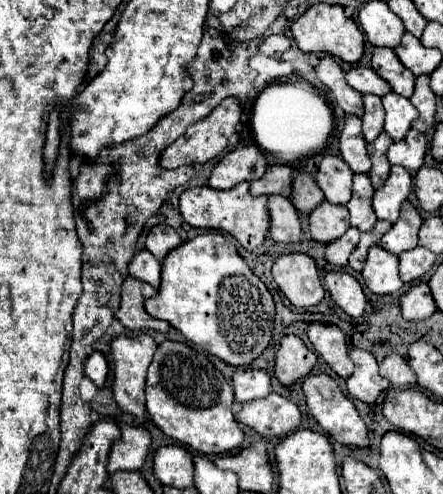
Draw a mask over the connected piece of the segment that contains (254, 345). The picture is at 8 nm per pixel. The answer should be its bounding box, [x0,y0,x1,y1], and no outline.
[144,233,274,365]

